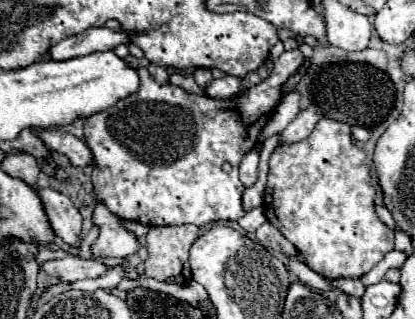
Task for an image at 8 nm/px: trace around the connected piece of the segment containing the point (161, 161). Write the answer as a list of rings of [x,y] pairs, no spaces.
[[[299,49],[285,51],[271,71],[271,75],[253,85],[247,93],[225,99],[211,99],[207,95],[187,93],[171,83],[157,83],[145,67],[139,71],[139,91],[121,99],[113,107],[89,115],[85,121],[85,143],[93,153],[93,187],[95,195],[121,219],[137,221],[143,225],[185,225],[193,223],[197,227],[207,227],[215,221],[237,221],[245,215],[241,205],[241,195],[245,185],[239,181],[239,163],[247,151],[257,145],[259,131],[267,125],[271,113],[275,111],[279,99],[283,97],[283,87],[291,75],[303,65],[303,55]]]

